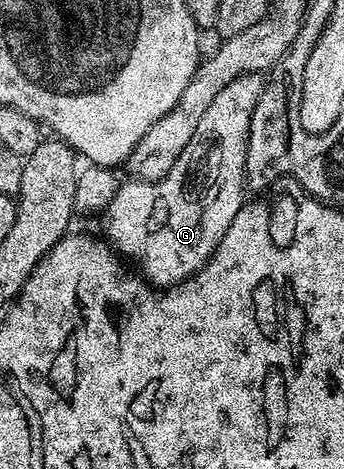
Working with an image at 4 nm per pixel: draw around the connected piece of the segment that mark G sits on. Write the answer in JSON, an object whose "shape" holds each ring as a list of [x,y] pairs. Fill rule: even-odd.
{"shape":[[[256,74],[232,80],[208,104],[208,112],[200,116],[196,132],[178,153],[168,176],[159,182],[123,181],[107,204],[105,237],[123,259],[135,262],[141,277],[151,286],[169,288],[191,278],[210,259],[224,232],[228,232],[228,224],[240,212],[248,128],[263,85]]]}

